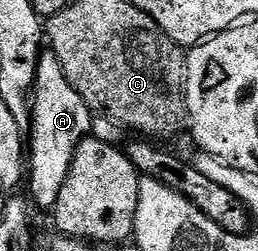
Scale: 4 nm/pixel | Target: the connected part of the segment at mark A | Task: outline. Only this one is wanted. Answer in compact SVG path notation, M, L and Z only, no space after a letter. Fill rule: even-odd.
M52 52L42 53L36 72L36 86L33 91L33 118L30 121L30 134L27 144L27 180L30 197L37 205L51 210L57 204L62 184L70 172L75 150L92 133L95 119L91 108L83 102L82 96L59 66L58 58Z

